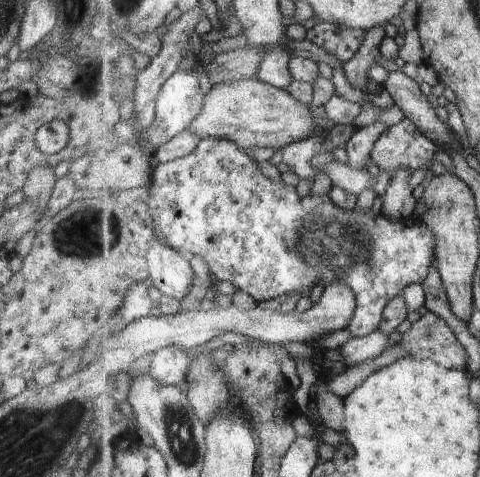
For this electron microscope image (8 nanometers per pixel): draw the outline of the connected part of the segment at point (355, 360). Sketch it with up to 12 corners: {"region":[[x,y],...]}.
{"region":[[354,336],[340,351],[348,366],[380,357],[390,336]]}

